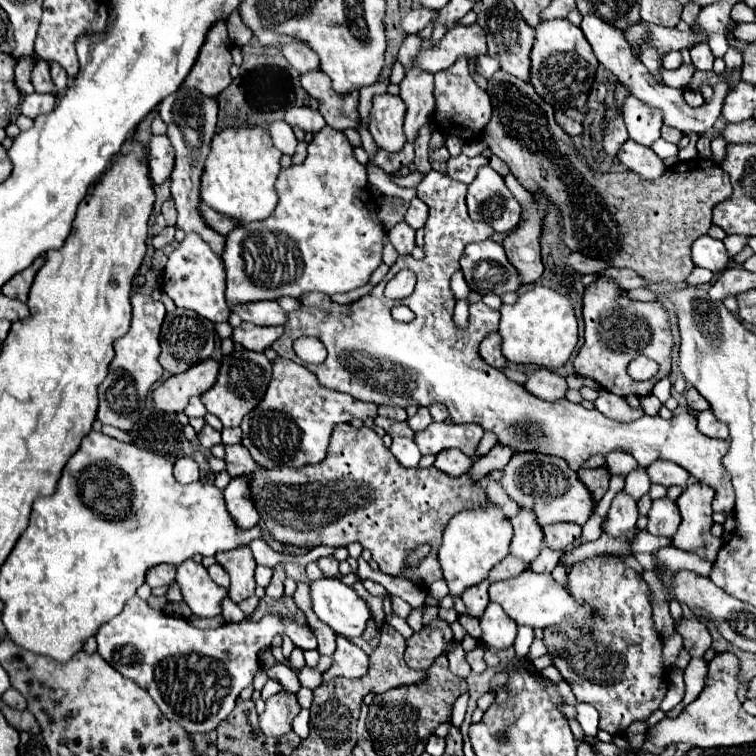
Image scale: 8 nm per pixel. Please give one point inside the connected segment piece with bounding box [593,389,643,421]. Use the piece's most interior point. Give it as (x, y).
(614, 407)

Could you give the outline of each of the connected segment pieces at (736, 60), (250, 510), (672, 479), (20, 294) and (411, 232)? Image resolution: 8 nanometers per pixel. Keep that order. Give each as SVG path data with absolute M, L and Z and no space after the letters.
M731 47L731 49L723 55L723 61L725 61L727 67L739 67L739 65L743 65L743 53L739 53L739 49Z
M247 477L231 479L231 483L223 489L223 497L225 497L227 511L239 529L245 531L259 523L259 513L253 507Z
M655 461L655 465L647 467L647 475L651 483L659 483L663 487L687 487L689 481L689 473L679 465L671 465L669 461Z
M45 257L35 259L35 261L23 271L23 273L19 273L19 275L15 275L11 281L7 281L7 283L3 285L3 289L1 289L1 293L7 295L7 297L11 297L11 299L27 301L27 297L29 297L29 289L31 289L31 283L33 283L37 271L43 267L43 263L45 263Z
M401 221L389 231L389 243L397 249L399 255L411 255L415 247L415 229L411 229L405 221Z

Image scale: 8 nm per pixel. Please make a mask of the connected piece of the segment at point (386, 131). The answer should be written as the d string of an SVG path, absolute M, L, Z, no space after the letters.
M389 93L373 97L369 131L377 147L385 151L399 151L405 145L403 117L405 117L405 105L401 97L395 97Z

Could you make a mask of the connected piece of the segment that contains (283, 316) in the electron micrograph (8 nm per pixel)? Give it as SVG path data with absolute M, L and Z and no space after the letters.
M261 301L255 305L239 305L239 309L233 309L243 321L255 323L255 325L285 325L289 319L289 313L281 309L277 301Z

